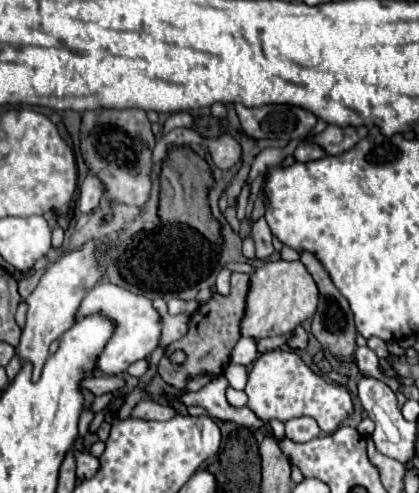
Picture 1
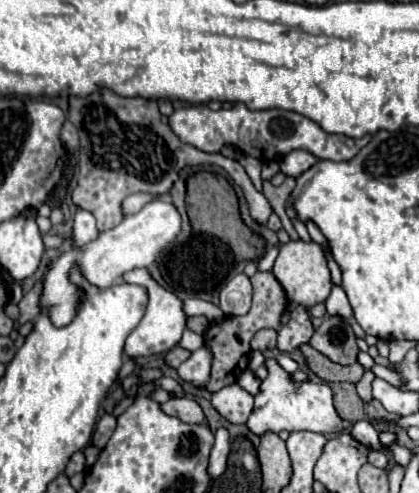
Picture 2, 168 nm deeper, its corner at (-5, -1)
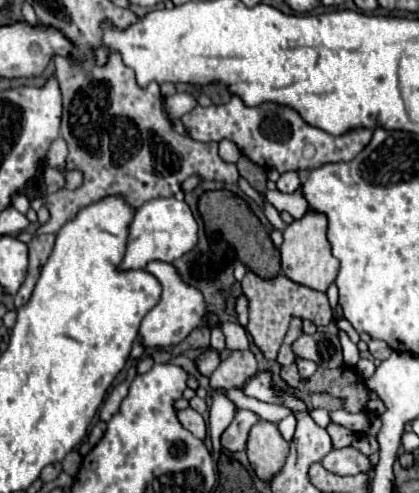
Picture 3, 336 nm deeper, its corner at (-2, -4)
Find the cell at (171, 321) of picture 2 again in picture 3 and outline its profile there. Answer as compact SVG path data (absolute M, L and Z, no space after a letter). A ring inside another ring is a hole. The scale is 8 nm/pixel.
M150 262L146 268L146 272L152 272L152 276L156 276L156 280L162 286L162 298L160 302L144 316L140 328L138 328L138 336L142 340L142 344L146 348L166 348L166 346L176 346L180 344L196 326L202 324L204 312L206 312L206 304L202 294L192 288L186 286L180 276L176 274L176 268L172 264L166 262Z

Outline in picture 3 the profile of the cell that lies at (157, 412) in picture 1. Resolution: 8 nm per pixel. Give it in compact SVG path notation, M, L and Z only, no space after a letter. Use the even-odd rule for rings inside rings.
M194 408L178 410L176 414L178 414L180 424L182 424L186 430L190 430L194 436L198 436L198 438L204 440L204 436L206 436L206 424L204 424L204 418L202 418Z

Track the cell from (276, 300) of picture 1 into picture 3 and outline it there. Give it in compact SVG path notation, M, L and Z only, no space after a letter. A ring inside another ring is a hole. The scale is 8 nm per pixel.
M312 210L306 212L302 220L294 220L284 230L284 242L280 246L280 272L296 284L304 284L312 290L326 292L328 286L336 280L338 260L330 252L330 242L326 238L326 218Z

